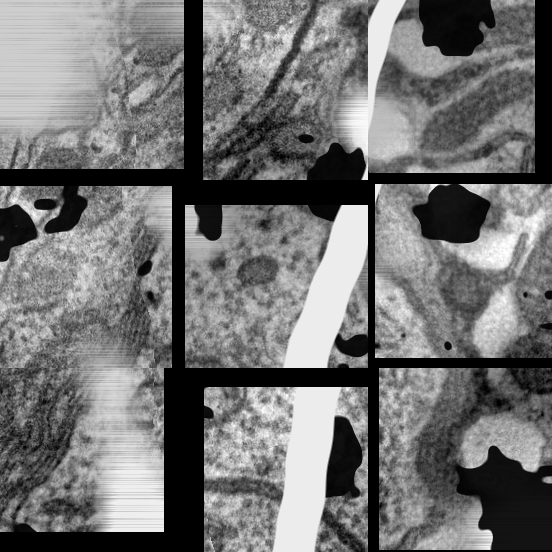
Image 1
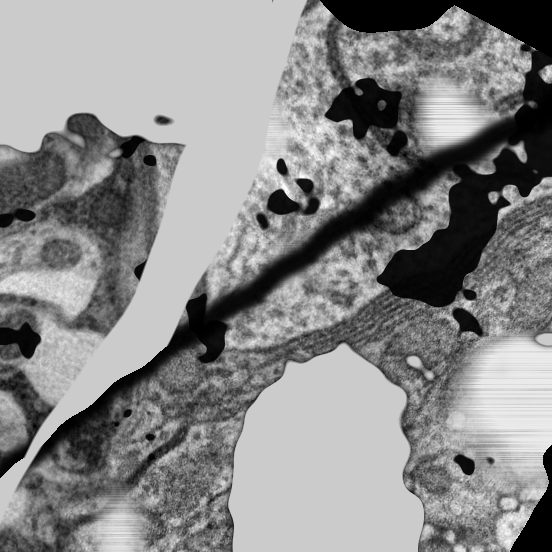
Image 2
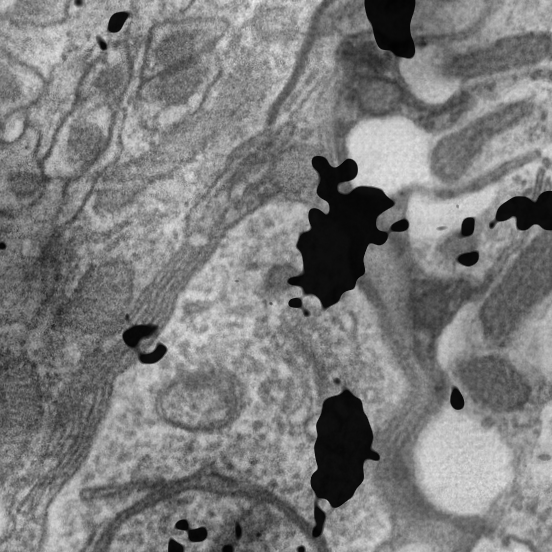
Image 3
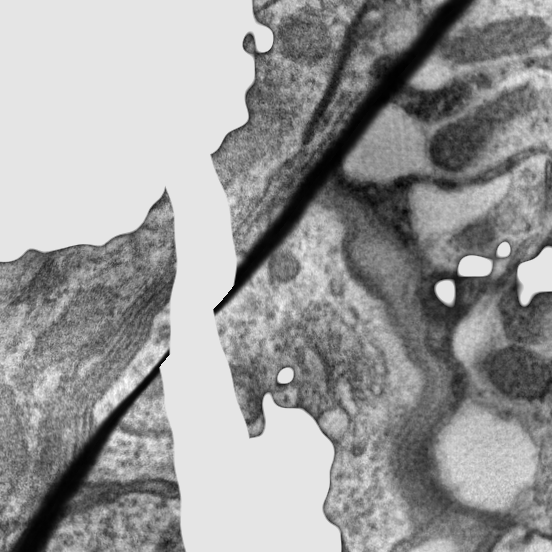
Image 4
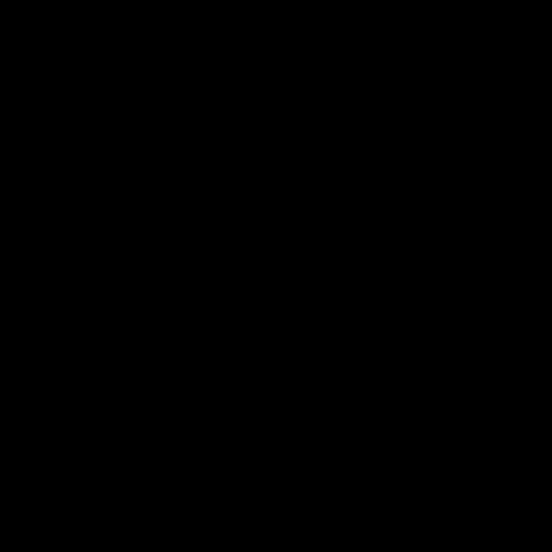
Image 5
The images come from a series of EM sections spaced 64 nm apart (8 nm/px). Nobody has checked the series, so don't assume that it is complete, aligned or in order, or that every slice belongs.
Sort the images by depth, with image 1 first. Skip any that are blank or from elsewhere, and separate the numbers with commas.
1, 4, 3, 2

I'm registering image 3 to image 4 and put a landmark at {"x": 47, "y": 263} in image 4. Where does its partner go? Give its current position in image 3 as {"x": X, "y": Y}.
{"x": 54, "y": 236}

